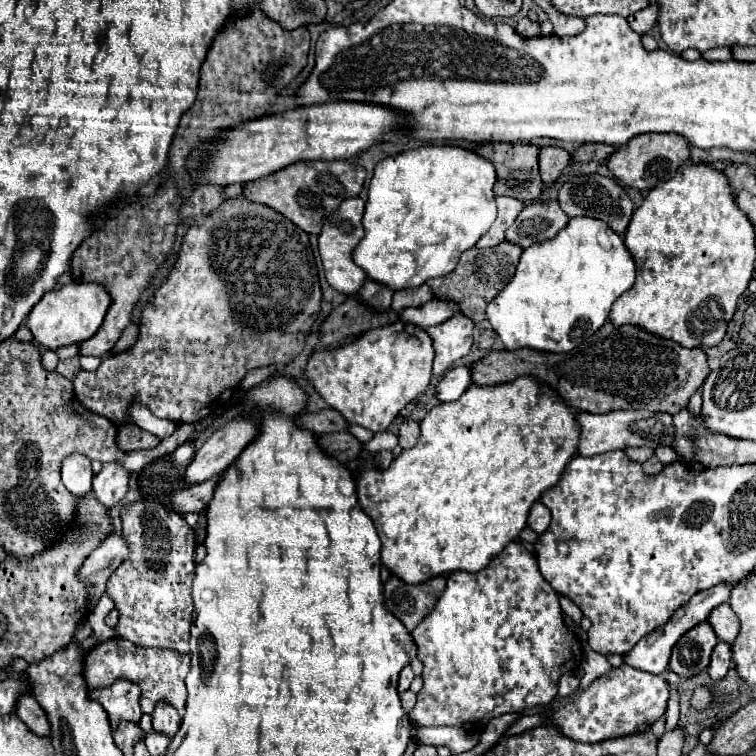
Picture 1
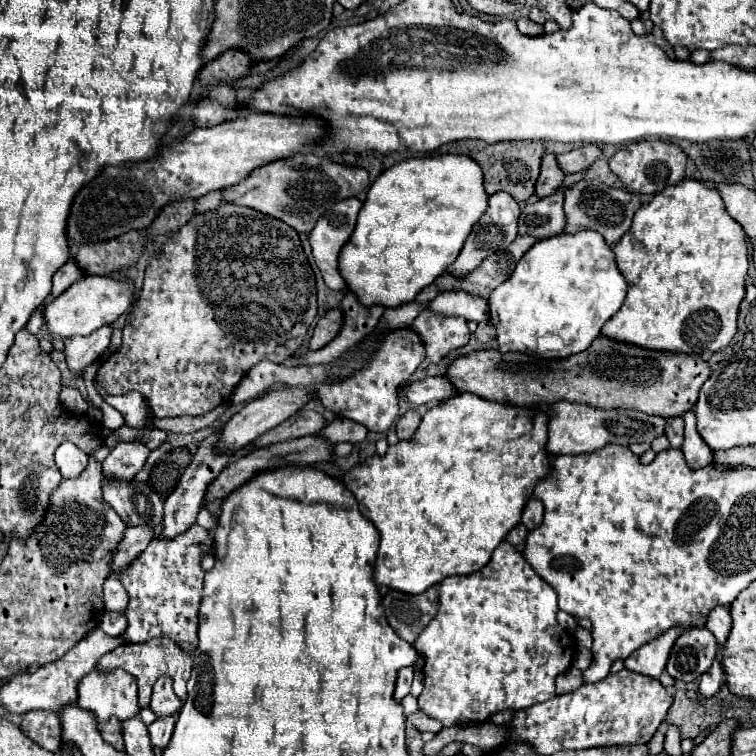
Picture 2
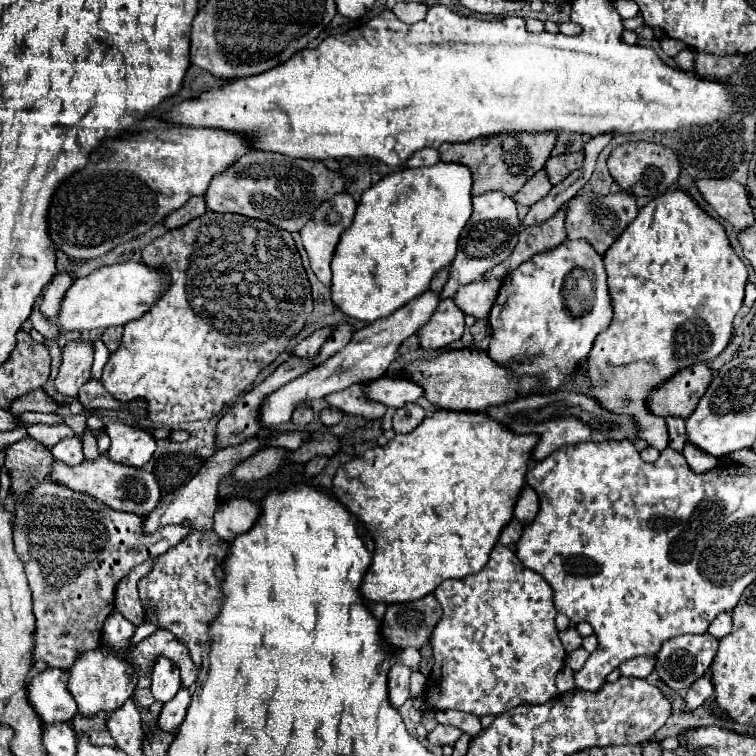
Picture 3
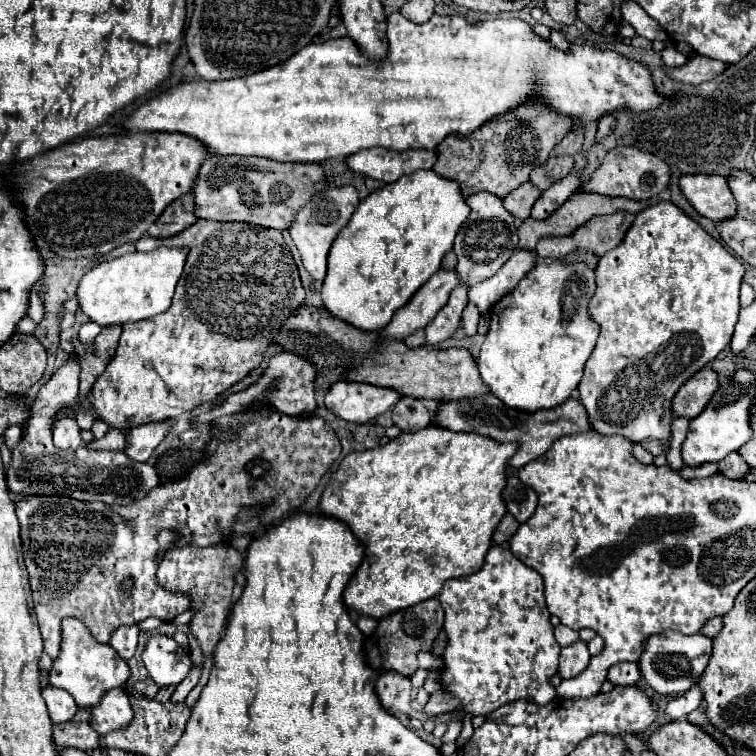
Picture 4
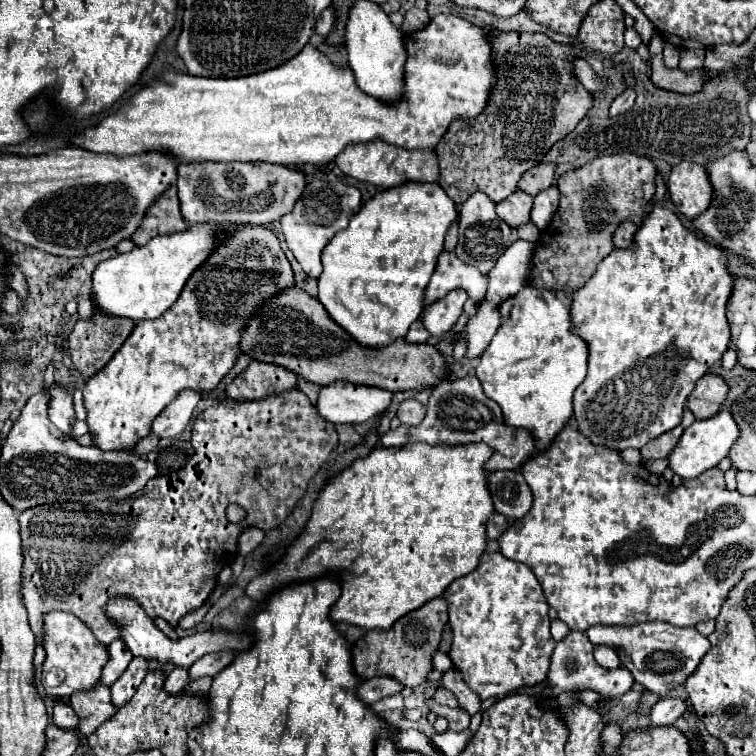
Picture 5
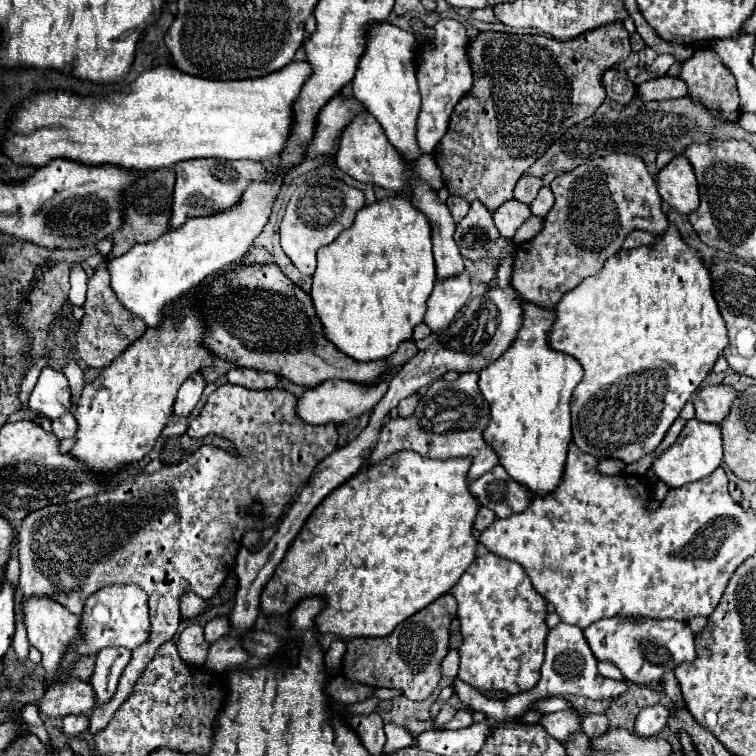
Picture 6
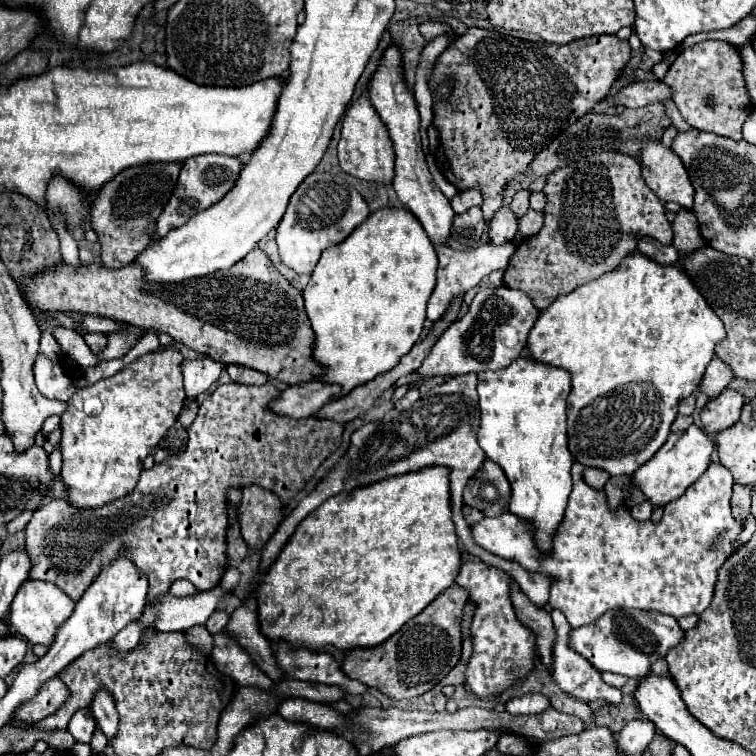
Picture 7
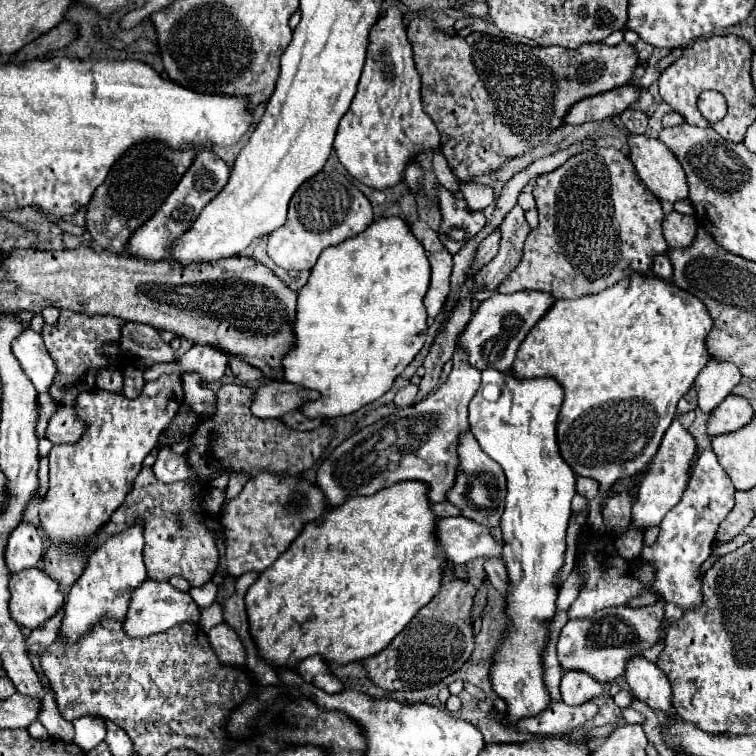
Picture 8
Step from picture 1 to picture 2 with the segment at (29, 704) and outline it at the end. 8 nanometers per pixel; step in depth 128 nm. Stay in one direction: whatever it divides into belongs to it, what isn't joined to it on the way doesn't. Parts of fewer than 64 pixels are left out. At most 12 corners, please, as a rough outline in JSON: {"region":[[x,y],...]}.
{"region":[[30,710],[22,732],[42,748],[58,750],[58,716]]}

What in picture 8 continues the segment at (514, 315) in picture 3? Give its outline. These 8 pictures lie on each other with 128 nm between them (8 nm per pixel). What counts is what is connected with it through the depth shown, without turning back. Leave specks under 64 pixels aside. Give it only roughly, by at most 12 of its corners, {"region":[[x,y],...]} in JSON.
{"region":[[487,368],[470,402],[506,478],[508,640],[490,668],[508,720],[542,680],[576,476],[554,378]]}

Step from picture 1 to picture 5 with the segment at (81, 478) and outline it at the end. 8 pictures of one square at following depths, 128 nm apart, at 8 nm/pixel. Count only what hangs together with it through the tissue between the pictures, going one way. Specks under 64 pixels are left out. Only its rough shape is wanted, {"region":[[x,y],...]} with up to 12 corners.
{"region":[[60,386],[50,394],[50,420],[70,436],[76,422],[72,394]]}

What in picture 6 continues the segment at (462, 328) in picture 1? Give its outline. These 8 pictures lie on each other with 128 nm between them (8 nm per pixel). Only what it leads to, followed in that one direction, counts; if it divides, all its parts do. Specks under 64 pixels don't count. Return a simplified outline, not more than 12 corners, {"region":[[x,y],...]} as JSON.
{"region":[[470,276],[434,284],[424,324],[446,330],[470,296]]}

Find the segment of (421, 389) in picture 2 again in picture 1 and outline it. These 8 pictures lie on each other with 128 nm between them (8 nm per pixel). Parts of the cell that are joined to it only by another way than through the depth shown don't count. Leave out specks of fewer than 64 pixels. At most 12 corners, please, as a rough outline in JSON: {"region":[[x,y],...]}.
{"region":[[472,366],[452,368],[436,386],[440,402],[454,402],[472,384]]}

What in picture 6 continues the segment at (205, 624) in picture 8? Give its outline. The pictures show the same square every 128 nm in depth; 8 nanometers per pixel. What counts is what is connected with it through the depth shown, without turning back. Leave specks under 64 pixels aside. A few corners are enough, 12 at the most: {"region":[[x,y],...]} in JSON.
{"region":[[226,616],[206,622],[204,638],[208,644],[224,638],[232,630]]}

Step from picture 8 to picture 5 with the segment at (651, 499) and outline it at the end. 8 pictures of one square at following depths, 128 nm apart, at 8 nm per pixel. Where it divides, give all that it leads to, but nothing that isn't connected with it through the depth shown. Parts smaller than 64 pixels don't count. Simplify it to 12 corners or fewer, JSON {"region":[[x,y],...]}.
{"region":[[730,406],[696,420],[668,456],[682,478],[724,460],[738,438]]}

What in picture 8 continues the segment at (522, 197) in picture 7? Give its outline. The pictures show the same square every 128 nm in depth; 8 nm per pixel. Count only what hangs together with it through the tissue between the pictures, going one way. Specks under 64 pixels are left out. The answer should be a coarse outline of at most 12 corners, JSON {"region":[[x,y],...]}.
{"region":[[516,204],[500,224],[500,250],[474,278],[476,290],[496,290],[520,262],[530,232]]}

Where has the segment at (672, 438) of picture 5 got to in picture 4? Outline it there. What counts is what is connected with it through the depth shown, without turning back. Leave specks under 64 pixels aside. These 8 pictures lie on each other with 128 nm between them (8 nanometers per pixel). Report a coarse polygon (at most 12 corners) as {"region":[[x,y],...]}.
{"region":[[654,439],[640,442],[650,454],[657,457],[666,454],[669,440]]}

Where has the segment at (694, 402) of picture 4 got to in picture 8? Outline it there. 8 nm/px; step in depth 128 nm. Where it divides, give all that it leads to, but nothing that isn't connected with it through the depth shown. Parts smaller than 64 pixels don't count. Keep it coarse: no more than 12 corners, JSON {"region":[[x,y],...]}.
{"region":[[730,394],[710,412],[710,436],[748,424],[754,410],[742,396]]}

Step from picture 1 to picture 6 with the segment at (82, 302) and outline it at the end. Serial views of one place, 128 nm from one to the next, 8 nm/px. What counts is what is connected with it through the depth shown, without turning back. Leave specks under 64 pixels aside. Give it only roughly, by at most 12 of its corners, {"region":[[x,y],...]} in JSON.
{"region":[[280,176],[234,210],[190,218],[106,260],[118,302],[158,326],[162,308],[242,260]]}

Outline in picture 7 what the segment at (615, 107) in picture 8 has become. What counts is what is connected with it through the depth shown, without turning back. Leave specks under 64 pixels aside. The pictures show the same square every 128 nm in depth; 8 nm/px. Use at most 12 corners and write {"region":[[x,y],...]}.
{"region":[[644,80],[624,86],[594,106],[642,108],[670,102],[672,88],[662,80]]}

